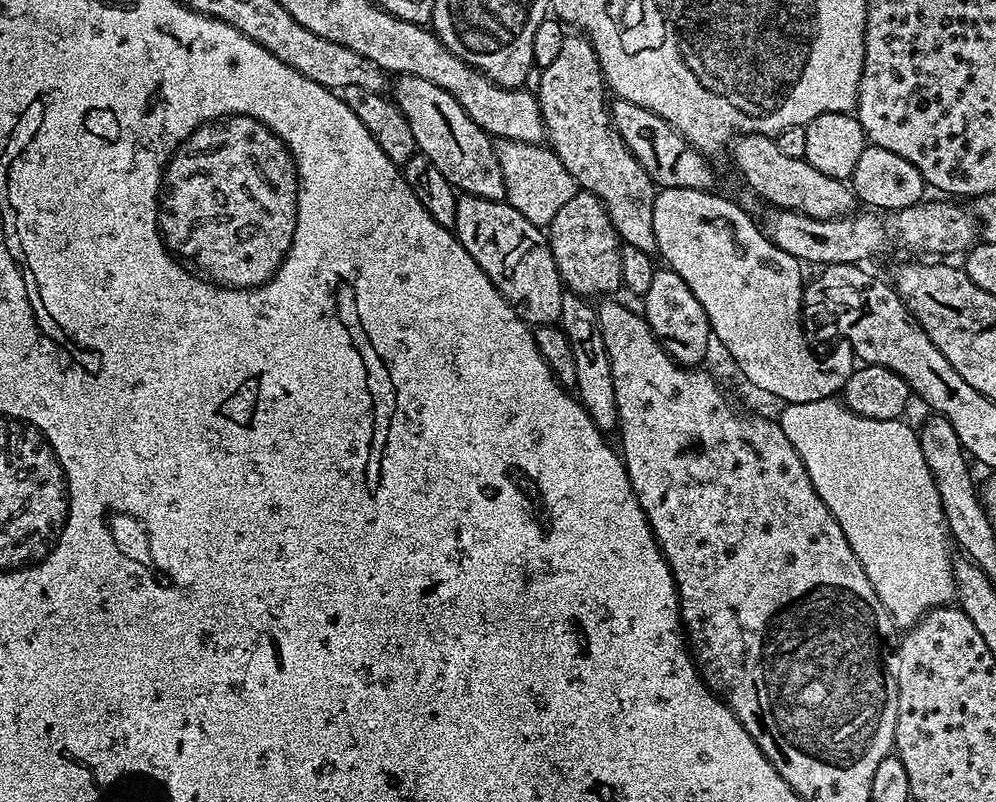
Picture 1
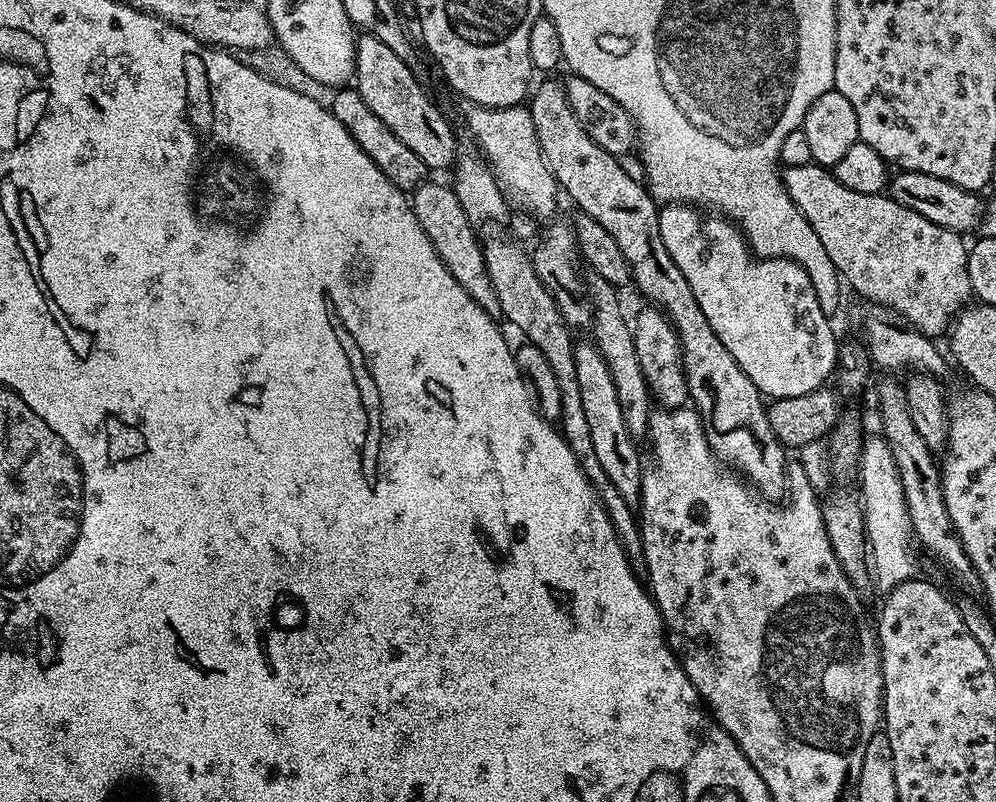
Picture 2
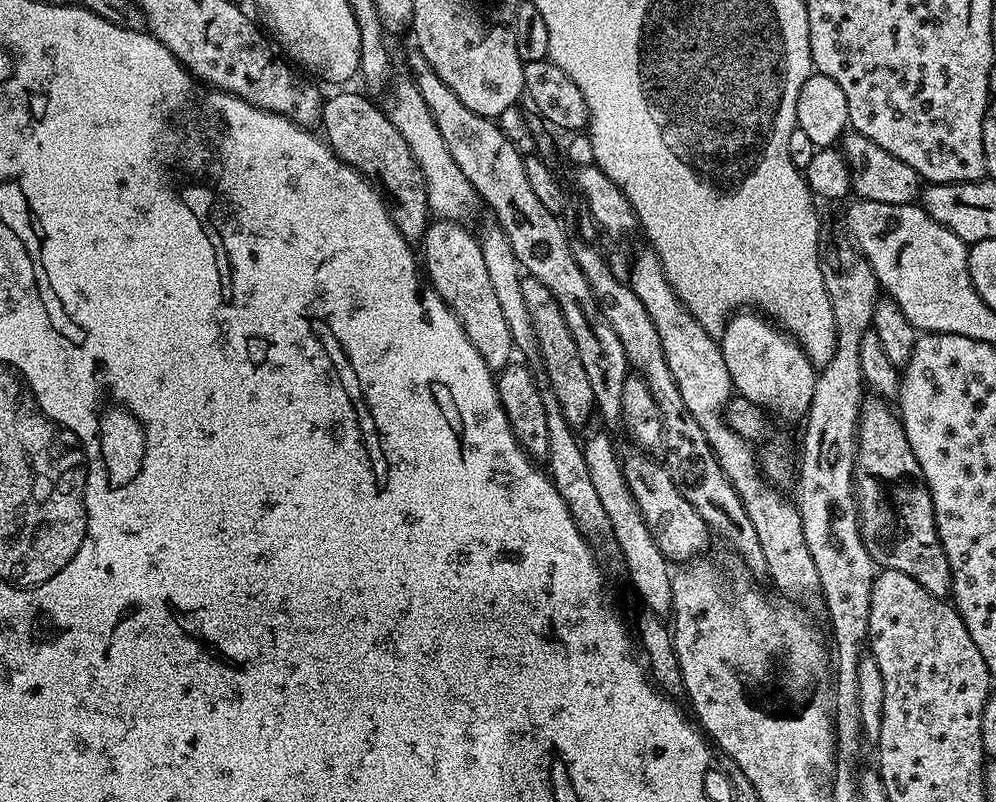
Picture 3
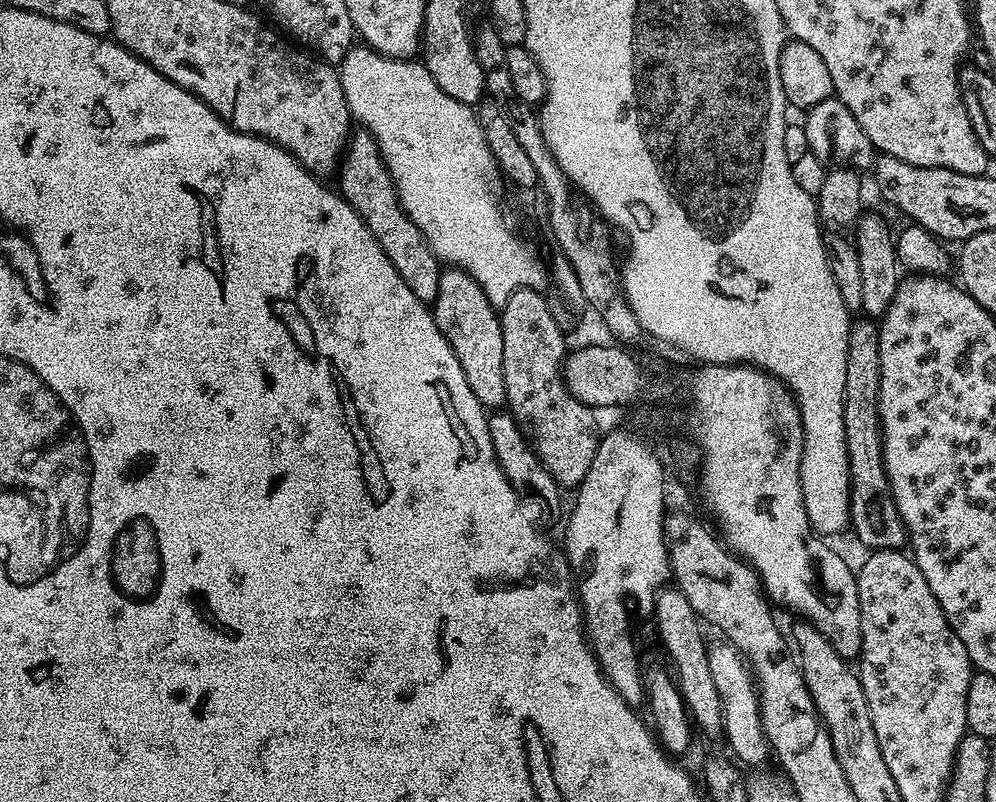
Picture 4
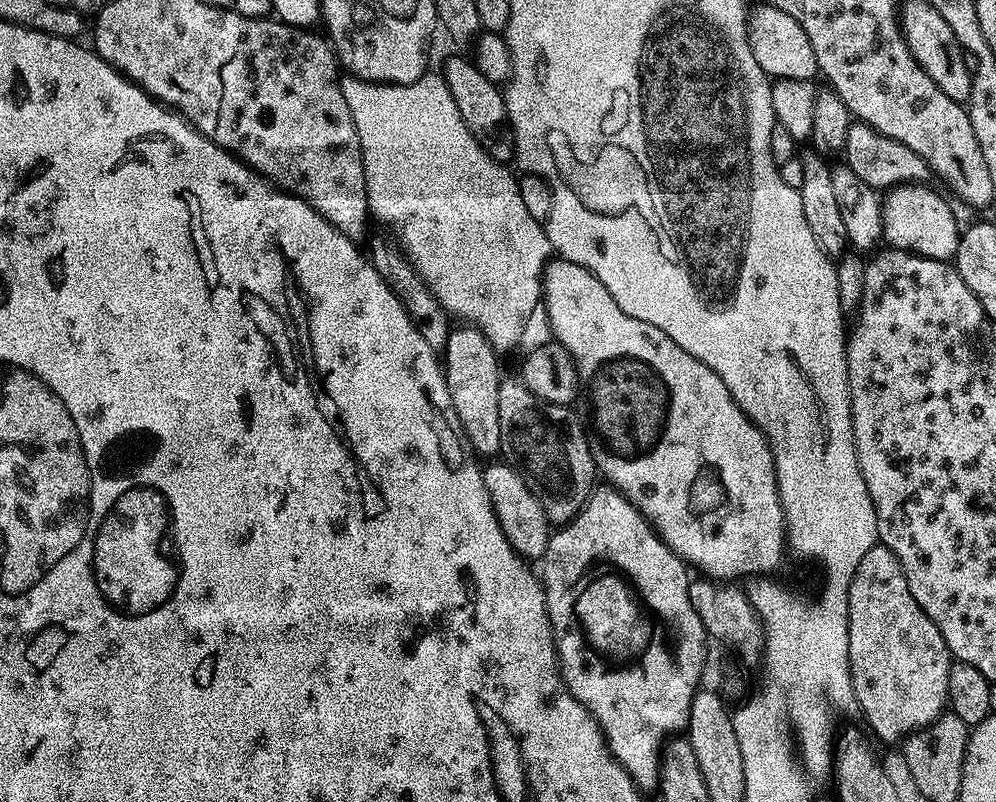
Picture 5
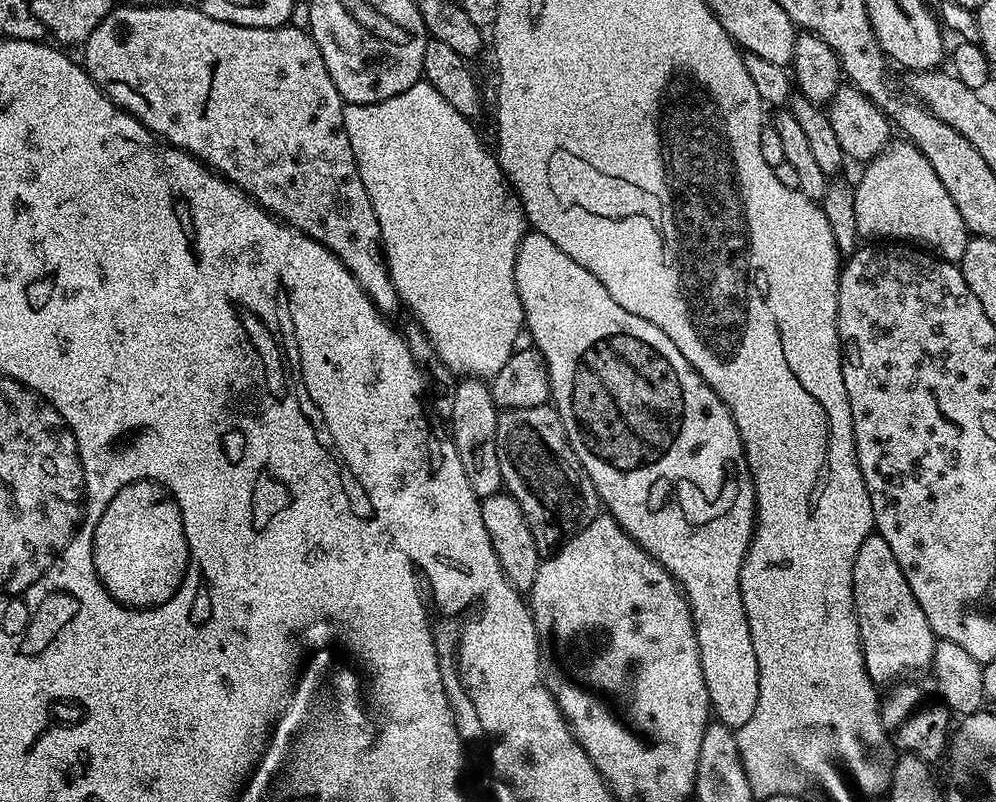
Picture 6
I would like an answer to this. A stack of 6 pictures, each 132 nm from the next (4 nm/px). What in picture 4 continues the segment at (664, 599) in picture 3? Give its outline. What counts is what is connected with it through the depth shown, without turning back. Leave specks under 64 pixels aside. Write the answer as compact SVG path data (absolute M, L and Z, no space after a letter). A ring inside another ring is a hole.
M665 586L656 596L655 616L656 628L660 631L660 640L664 643L669 658L672 659L670 664L674 669L674 679L679 685L681 698L684 700L689 717L694 721L697 729L700 727L705 732L703 733L705 737L719 737L724 731L722 702L718 698L718 689L714 687L714 678L710 674L709 645L704 644L704 636L700 633L702 624L694 606L686 602L686 594L682 594L680 588Z

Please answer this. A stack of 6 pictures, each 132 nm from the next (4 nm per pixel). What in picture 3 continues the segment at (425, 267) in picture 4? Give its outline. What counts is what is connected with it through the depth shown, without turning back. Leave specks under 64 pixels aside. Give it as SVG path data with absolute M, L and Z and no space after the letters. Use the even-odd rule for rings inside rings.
M336 90L332 97L325 99L320 106L320 123L319 127L324 128L322 131L323 139L326 141L329 148L332 149L333 154L343 162L343 164L349 164L349 166L356 172L361 172L367 180L372 181L373 185L382 193L387 205L390 218L394 222L394 226L398 226L398 230L403 234L409 242L420 242L424 239L424 232L427 230L430 223L430 209L428 207L428 183L426 178L422 174L422 170L418 166L418 162L414 158L414 154L410 154L410 146L406 146L406 138L402 138L402 134L398 134L398 130L394 126L394 122L388 117L387 111L382 107L379 108L372 100L367 100L360 92L344 92L348 90Z

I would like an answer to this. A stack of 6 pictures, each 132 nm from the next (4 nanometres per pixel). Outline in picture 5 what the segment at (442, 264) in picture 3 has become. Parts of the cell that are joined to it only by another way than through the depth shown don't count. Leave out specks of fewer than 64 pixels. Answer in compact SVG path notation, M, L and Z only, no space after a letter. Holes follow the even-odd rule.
M456 327L449 331L448 341L442 353L444 377L448 380L448 389L452 391L452 403L456 405L456 415L460 417L462 435L470 445L471 451L477 457L495 457L500 451L498 390L502 379L501 357L479 328Z

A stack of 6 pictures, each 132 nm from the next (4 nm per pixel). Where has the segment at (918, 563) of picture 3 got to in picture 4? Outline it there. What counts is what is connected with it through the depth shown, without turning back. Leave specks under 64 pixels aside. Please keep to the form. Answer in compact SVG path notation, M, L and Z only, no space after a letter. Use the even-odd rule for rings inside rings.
M859 317L849 325L846 356L846 383L843 391L843 425L846 433L847 460L850 466L851 514L849 523L857 538L866 546L865 549L901 549L907 543L907 532L900 522L896 503L888 490L888 477L885 474L884 461L881 458L880 413L877 396L881 388L881 359L878 357L879 327L869 317Z

